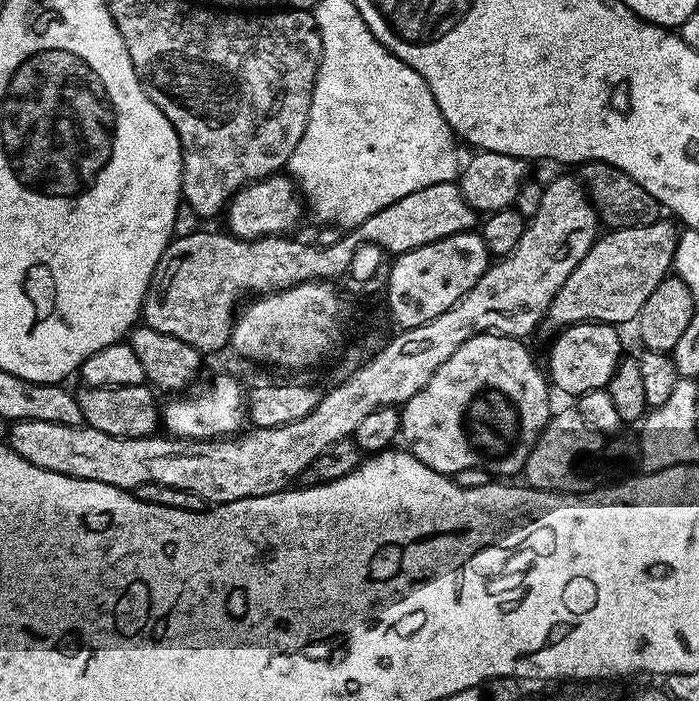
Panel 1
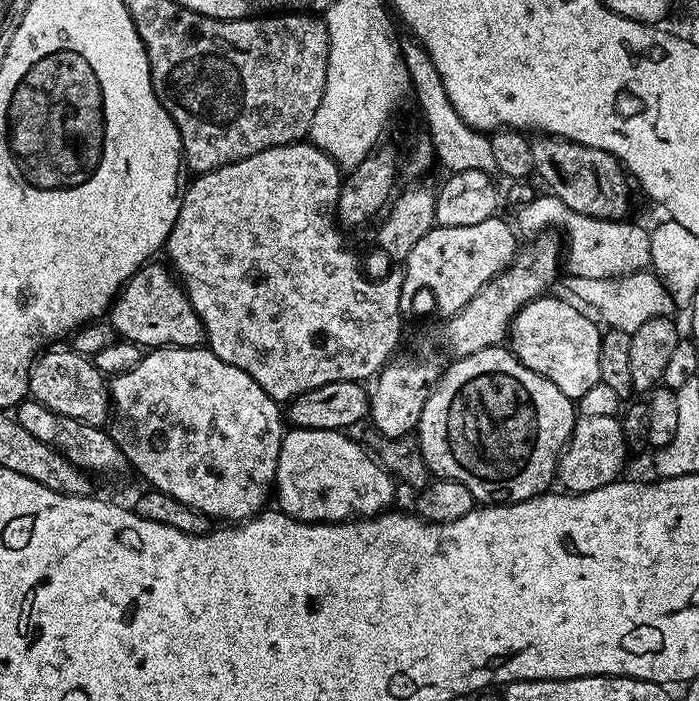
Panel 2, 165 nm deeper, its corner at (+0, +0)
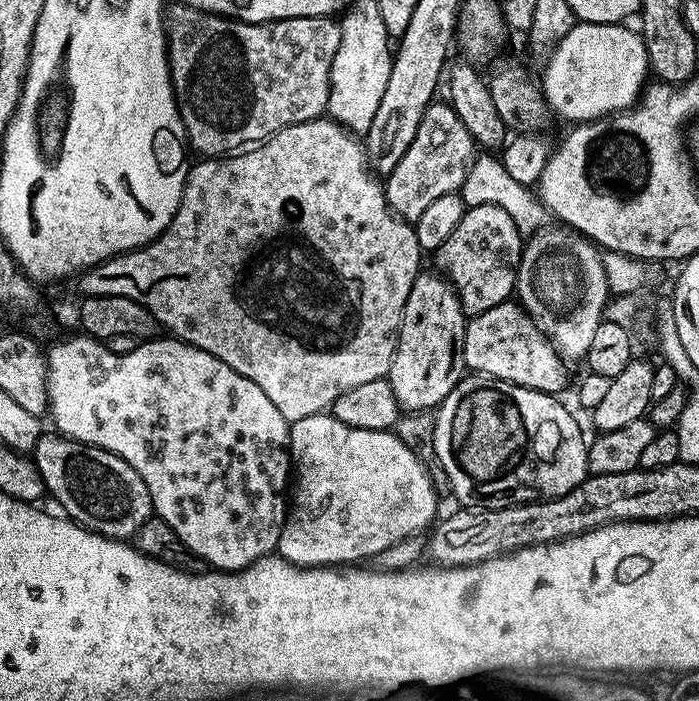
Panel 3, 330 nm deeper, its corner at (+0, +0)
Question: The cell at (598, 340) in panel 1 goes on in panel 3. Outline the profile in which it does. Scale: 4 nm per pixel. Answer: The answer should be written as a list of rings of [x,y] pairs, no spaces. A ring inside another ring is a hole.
[[[505,302],[486,310],[482,314],[471,317],[464,326],[464,351],[462,364],[469,373],[477,376],[488,376],[491,380],[510,382],[518,386],[526,386],[530,390],[560,394],[568,384],[566,361],[560,357],[551,340],[541,332],[531,316],[516,302]]]

